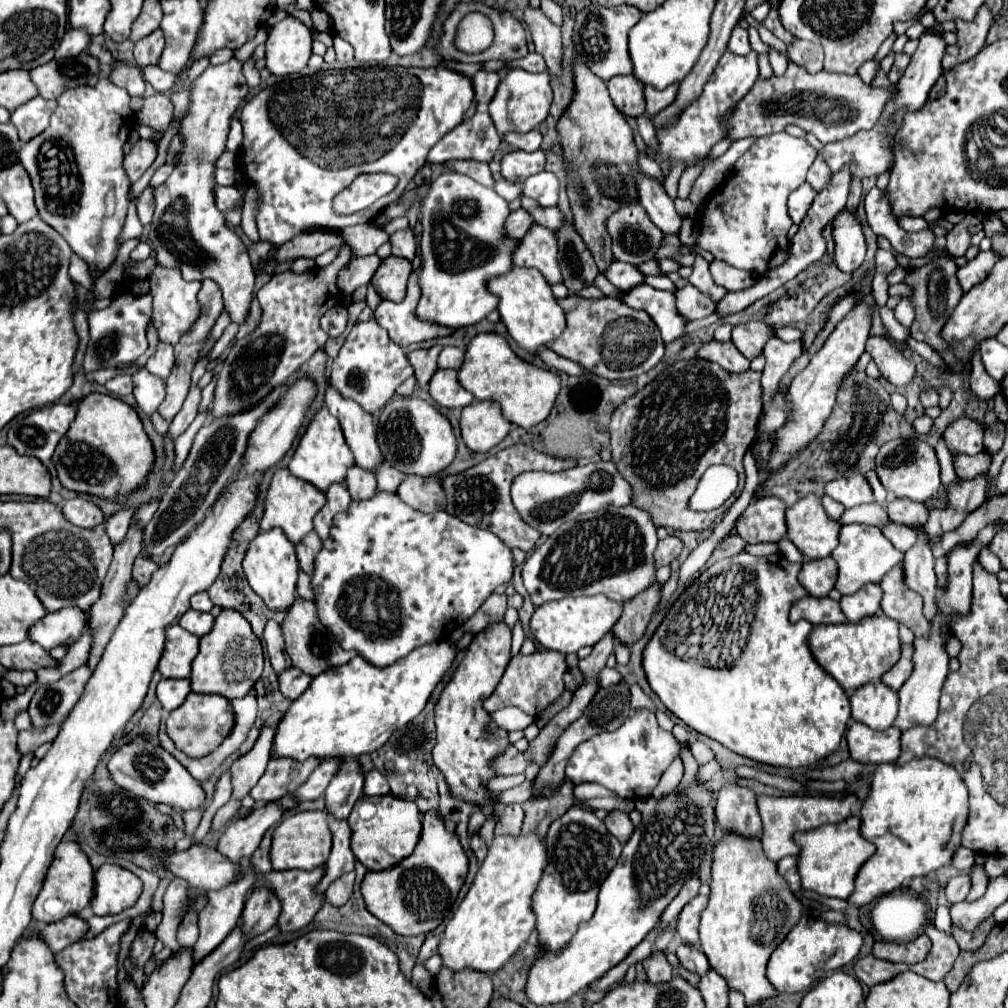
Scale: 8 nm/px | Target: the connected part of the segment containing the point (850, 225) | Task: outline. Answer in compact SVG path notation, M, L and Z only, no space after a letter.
M845 209L835 215L835 265L843 273L855 273L865 257L865 237L855 215Z

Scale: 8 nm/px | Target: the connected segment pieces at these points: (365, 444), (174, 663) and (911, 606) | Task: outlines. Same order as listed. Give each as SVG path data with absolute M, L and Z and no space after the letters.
M327 389L325 405L333 417L339 419L339 425L343 429L343 435L347 439L347 445L351 453L355 455L355 463L375 473L379 465L383 463L383 455L379 451L377 443L377 425L373 423L373 417L369 413L363 413L355 401L343 399L335 389Z
M177 623L171 625L165 631L165 635L167 635L165 649L163 649L163 655L161 655L159 665L157 665L159 673L163 677L171 677L171 679L189 677L191 661L197 655L199 637L193 633L187 633Z
M899 565L881 579L881 589L881 611L887 617L903 623L915 635L925 635L929 631L929 621L923 615L923 599L917 593L903 589L903 583L899 581Z

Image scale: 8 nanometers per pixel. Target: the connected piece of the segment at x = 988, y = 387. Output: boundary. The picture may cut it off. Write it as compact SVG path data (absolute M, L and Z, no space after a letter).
M976 350L973 354L971 364L970 387L978 397L988 402L1000 392L1000 383L986 372L979 350Z

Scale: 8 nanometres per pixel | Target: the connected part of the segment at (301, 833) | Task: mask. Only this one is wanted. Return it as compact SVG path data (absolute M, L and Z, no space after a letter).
M307 811L307 813L293 813L283 819L273 831L271 843L271 865L275 871L283 869L303 869L313 871L315 867L323 865L331 853L331 831L327 825L325 811Z

